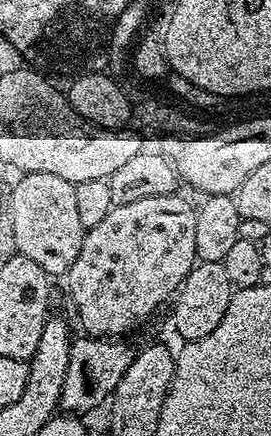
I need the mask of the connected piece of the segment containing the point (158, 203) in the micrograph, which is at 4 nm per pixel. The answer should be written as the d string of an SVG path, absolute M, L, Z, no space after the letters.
M180 192L171 195L151 195L151 199L139 199L135 203L114 205L111 211L95 227L86 232L83 247L71 263L67 280L77 317L86 334L90 337L124 338L125 333L137 329L161 304L168 302L187 279L193 266L197 264L195 251L194 202L181 197Z

